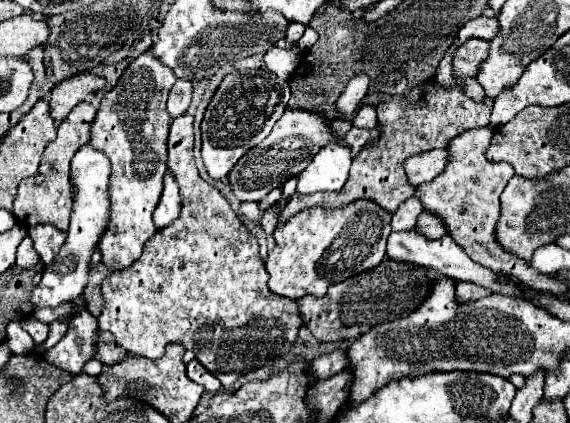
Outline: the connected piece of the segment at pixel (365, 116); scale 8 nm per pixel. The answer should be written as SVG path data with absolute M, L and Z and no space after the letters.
M360 106L356 116L352 118L354 126L374 126L376 124L376 110L372 106Z

